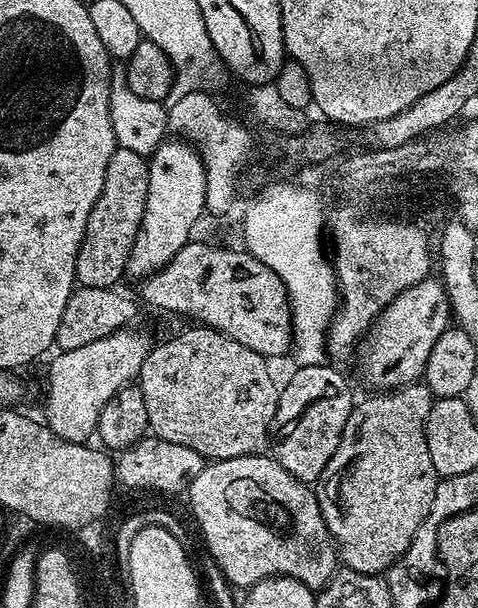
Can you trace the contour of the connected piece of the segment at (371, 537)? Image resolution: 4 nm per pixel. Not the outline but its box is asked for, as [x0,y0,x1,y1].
[315,383,439,575]

